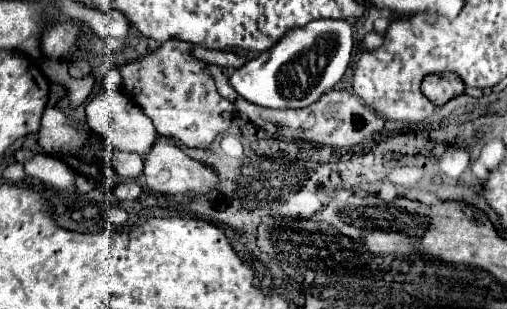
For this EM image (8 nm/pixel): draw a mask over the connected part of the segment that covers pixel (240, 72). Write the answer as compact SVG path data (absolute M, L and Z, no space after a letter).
M313 20L303 28L293 28L285 38L281 38L271 50L261 52L257 58L245 62L241 68L231 72L231 86L249 102L263 106L263 108L307 108L321 98L323 92L333 88L345 74L353 50L353 30L347 20Z

